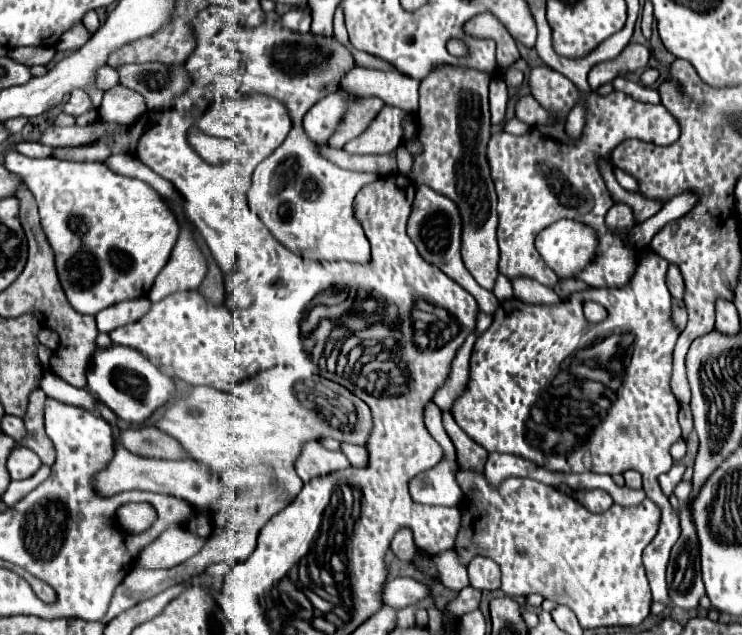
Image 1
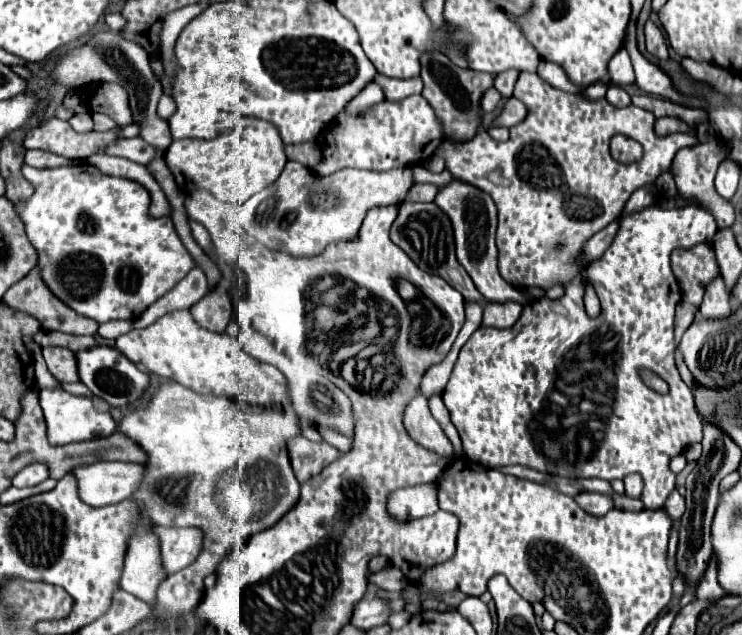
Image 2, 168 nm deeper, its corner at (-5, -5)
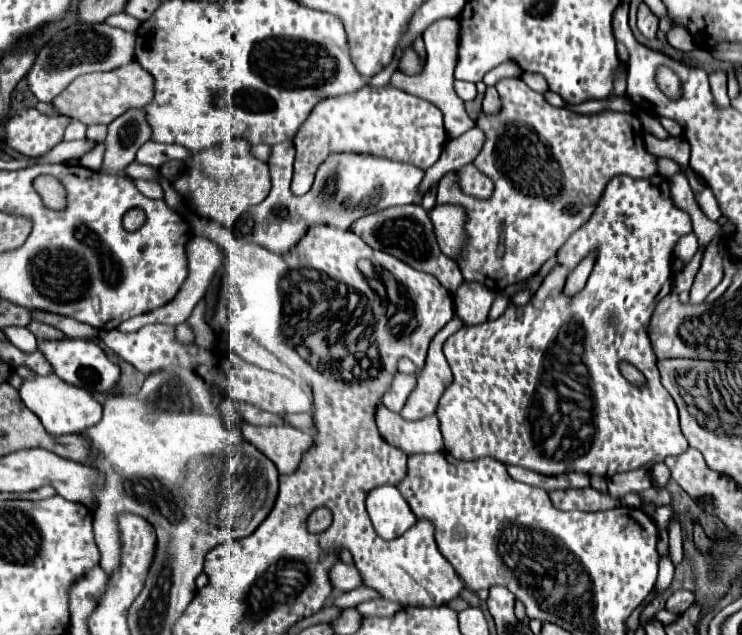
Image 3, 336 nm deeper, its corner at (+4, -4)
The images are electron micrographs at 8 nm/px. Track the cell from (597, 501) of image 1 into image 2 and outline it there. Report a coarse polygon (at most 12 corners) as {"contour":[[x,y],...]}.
{"contour":[[581,492],[575,502],[593,516],[613,508],[611,498],[597,492]]}

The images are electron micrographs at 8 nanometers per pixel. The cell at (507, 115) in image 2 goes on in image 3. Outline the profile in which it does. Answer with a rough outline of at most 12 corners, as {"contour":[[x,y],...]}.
{"contour":[[488,87],[484,93],[482,111],[498,113],[500,97],[494,87]]}

